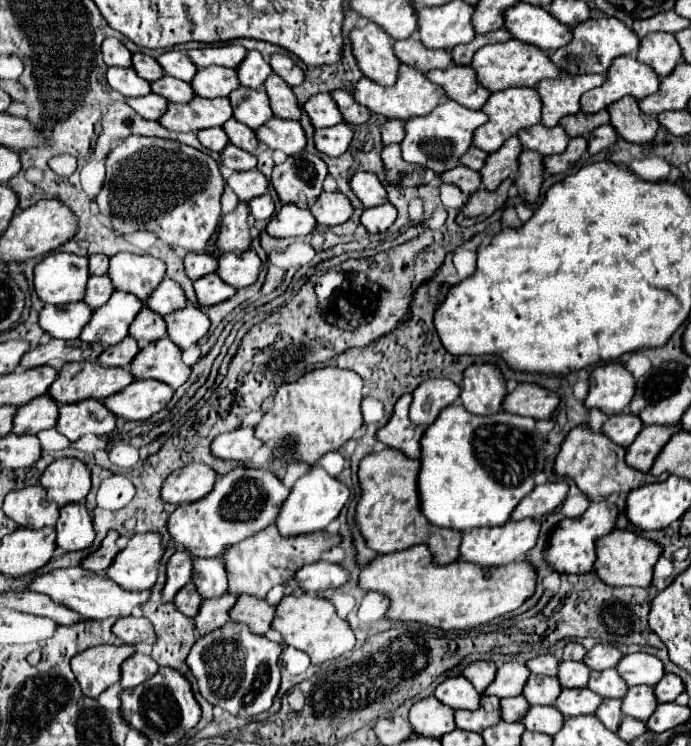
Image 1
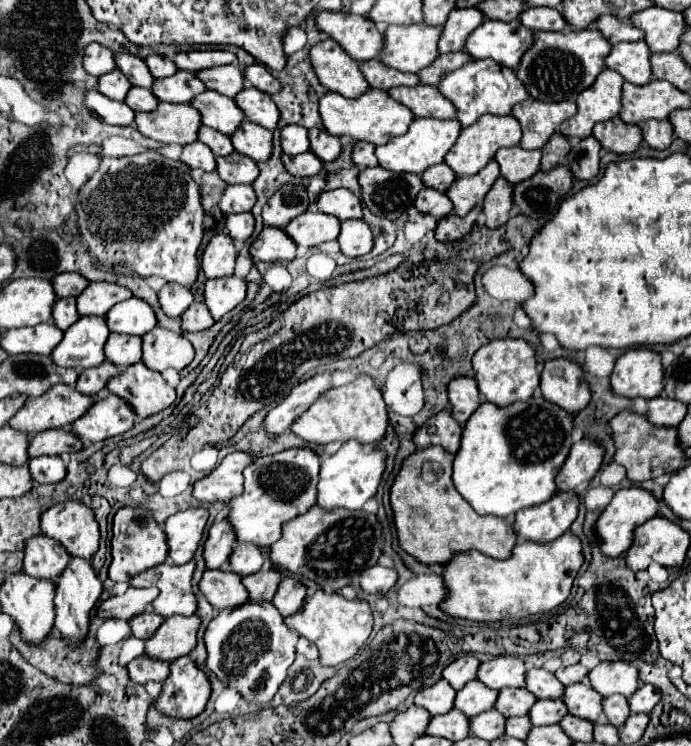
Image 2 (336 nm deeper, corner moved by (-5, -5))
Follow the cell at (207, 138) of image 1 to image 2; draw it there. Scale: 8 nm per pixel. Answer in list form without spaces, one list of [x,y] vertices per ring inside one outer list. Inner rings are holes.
[[[200,140],[184,146],[182,162],[186,162],[190,168],[202,168],[206,172],[216,170],[216,158],[214,158],[212,150],[208,146],[204,146],[204,142],[200,142]]]

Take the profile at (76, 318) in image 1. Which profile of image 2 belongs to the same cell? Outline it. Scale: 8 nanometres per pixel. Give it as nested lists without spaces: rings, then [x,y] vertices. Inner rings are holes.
[[[54,322],[38,324],[36,328],[12,328],[4,332],[2,348],[8,354],[32,352],[32,354],[50,356],[52,350],[62,342],[62,338],[64,332],[56,328]]]

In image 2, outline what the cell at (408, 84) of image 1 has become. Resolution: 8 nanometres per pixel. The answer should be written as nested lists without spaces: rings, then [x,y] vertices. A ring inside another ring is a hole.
[[[370,88],[360,98],[344,98],[338,92],[328,92],[320,100],[320,116],[324,128],[334,136],[350,136],[352,140],[366,140],[372,144],[386,144],[390,138],[408,132],[408,126],[414,120],[414,114],[400,102],[396,102],[386,90]]]

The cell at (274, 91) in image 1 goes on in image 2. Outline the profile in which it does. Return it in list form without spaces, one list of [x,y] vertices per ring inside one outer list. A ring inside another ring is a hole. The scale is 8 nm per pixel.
[[[248,86],[236,94],[236,104],[244,110],[248,120],[252,120],[268,130],[274,130],[278,126],[280,112],[278,112],[274,100],[266,92],[260,92],[258,88]]]

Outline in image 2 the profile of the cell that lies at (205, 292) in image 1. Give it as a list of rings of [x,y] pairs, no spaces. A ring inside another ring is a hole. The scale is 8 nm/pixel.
[[[194,302],[186,312],[184,312],[184,320],[182,320],[182,330],[186,332],[200,332],[206,330],[214,324],[212,314],[208,312],[204,302]]]

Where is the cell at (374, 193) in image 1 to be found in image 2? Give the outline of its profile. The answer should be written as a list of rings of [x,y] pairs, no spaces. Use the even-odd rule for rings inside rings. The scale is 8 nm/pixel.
[[[336,188],[330,192],[322,192],[318,198],[320,212],[332,214],[340,220],[350,220],[350,218],[362,218],[362,202],[360,198],[346,190],[346,188]]]

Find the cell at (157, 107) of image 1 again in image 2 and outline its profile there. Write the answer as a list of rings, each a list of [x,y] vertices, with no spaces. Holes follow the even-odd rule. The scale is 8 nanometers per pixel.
[[[90,90],[86,94],[84,104],[96,114],[100,116],[106,124],[112,126],[132,126],[136,112],[126,104],[126,102],[116,102],[106,98],[104,94],[100,94],[98,90]]]

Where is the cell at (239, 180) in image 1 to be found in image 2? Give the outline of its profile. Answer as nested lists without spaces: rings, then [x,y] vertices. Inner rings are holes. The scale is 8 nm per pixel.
[[[240,184],[240,186],[228,186],[224,196],[220,198],[220,210],[224,214],[234,214],[234,212],[248,212],[256,204],[256,192],[250,184]]]

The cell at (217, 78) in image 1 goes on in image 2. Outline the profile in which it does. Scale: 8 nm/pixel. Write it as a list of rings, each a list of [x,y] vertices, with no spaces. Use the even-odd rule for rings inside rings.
[[[178,70],[176,76],[154,80],[152,86],[154,96],[158,96],[162,102],[172,102],[172,104],[190,104],[194,96],[206,92],[204,82],[188,70]]]

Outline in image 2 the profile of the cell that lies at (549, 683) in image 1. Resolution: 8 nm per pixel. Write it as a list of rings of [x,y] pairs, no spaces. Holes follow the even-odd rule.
[[[502,688],[500,696],[496,700],[496,710],[500,714],[504,714],[506,718],[524,716],[530,712],[530,708],[536,700],[538,698],[524,688]]]

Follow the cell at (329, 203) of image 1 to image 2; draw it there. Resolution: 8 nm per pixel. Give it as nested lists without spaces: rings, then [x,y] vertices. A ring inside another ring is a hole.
[[[304,212],[290,222],[290,230],[286,228],[286,232],[298,246],[312,248],[322,242],[336,240],[340,234],[340,220],[324,212]]]

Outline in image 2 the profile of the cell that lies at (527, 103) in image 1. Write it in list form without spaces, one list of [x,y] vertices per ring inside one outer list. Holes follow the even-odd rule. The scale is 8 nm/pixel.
[[[484,114],[476,124],[462,130],[460,140],[456,140],[456,144],[452,146],[452,152],[448,152],[444,162],[450,168],[454,168],[454,172],[458,176],[472,176],[476,172],[480,172],[494,158],[496,150],[500,150],[504,146],[518,146],[520,138],[522,138],[522,128],[512,114],[508,114],[508,116]]]

